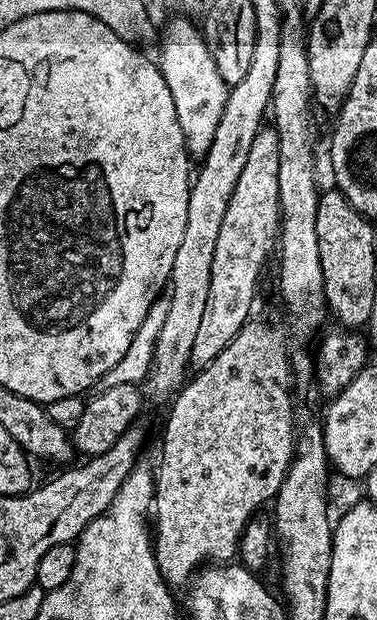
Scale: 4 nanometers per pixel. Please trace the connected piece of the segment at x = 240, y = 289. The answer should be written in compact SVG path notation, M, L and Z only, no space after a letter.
M267 125L253 137L245 170L237 180L237 189L229 197L229 209L225 209L225 221L217 236L217 249L213 249L213 269L209 277L209 298L205 300L201 321L197 328L197 338L193 341L190 366L195 369L208 367L237 337L237 333L252 318L251 306L255 303L255 290L263 275L267 258L273 255L281 234L279 214L281 196L277 189L277 133L274 126Z

